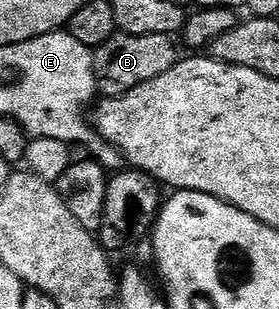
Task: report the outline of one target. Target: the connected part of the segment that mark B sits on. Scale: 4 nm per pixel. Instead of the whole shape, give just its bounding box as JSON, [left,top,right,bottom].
[93,34,180,98]

